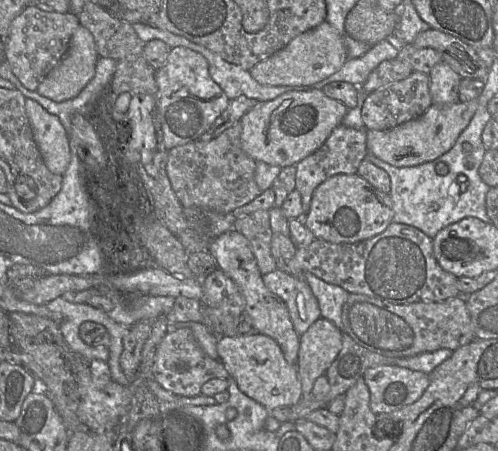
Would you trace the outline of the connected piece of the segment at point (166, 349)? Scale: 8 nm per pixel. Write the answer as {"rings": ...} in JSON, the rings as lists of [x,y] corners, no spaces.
{"rings":[[[171,327],[160,343],[153,364],[153,378],[176,395],[194,397],[201,394],[202,385],[211,379],[229,379],[231,375],[220,360],[210,358],[199,346],[188,327]]]}

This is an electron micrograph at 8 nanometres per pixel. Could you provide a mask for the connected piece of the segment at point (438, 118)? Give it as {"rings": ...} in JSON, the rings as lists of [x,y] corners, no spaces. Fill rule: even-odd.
{"rings":[[[477,99],[445,105],[432,103],[421,116],[394,128],[367,130],[367,149],[375,157],[396,167],[416,166],[435,160],[453,147],[460,133],[469,124],[477,107]]]}

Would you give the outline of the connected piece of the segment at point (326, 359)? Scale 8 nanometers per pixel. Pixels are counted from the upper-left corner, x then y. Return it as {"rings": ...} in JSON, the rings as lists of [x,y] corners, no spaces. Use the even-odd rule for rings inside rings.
{"rings":[[[320,317],[299,336],[296,368],[302,395],[310,395],[316,379],[326,371],[342,348],[342,331],[330,320]]]}

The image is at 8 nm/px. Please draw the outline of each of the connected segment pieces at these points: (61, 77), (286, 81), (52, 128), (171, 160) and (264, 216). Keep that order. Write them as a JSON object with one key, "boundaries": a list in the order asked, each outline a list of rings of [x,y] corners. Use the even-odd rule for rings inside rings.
{"boundaries":[[[[79,25],[71,37],[66,54],[36,91],[55,102],[77,97],[95,76],[98,59],[92,33]]],[[[325,20],[315,28],[294,37],[285,47],[255,64],[249,72],[263,85],[310,85],[338,71],[348,59],[344,36]]],[[[26,98],[26,114],[34,140],[46,167],[64,175],[71,160],[68,134],[56,115],[50,114],[37,101]]],[[[240,121],[208,141],[193,140],[168,151],[166,172],[184,208],[199,207],[220,214],[231,212],[257,197],[261,190],[254,179],[256,161],[241,147]]],[[[257,210],[236,218],[233,221],[233,229],[241,233],[249,241],[262,275],[277,269],[276,262],[271,253],[273,232],[270,226],[268,210]]]]}

